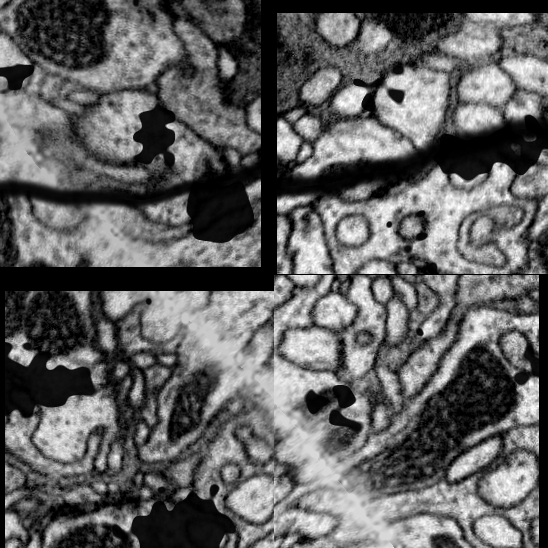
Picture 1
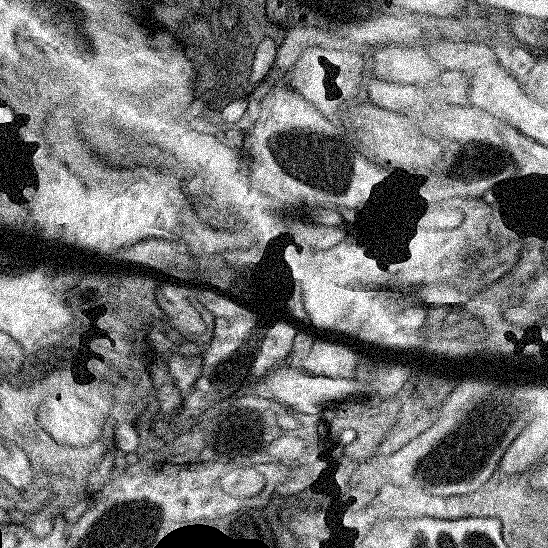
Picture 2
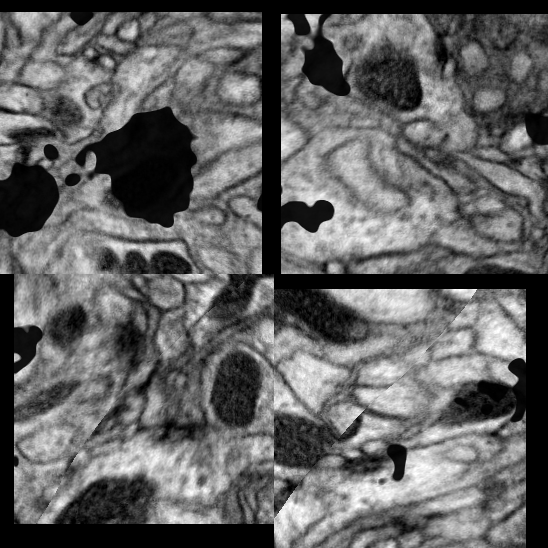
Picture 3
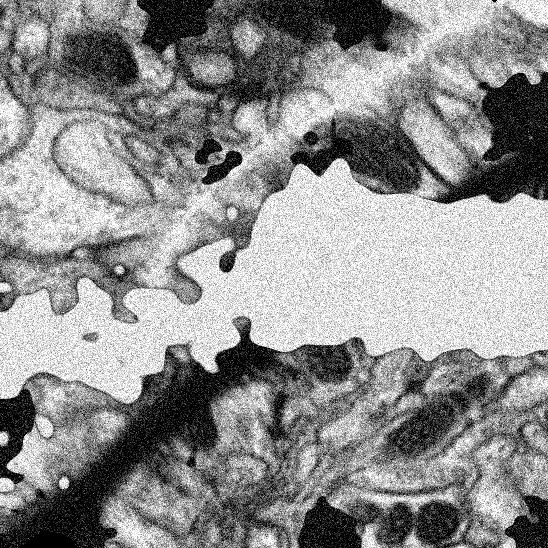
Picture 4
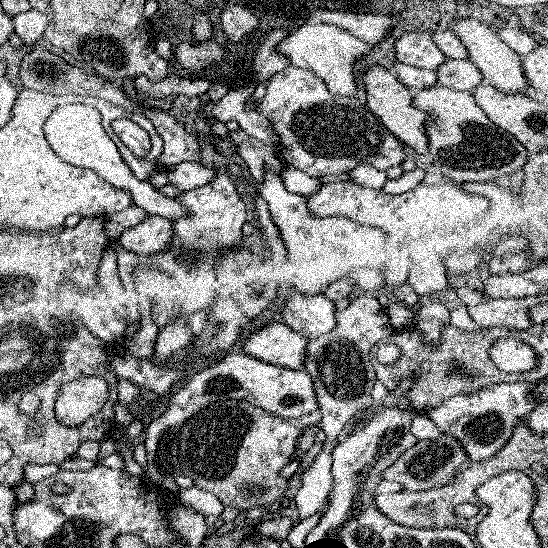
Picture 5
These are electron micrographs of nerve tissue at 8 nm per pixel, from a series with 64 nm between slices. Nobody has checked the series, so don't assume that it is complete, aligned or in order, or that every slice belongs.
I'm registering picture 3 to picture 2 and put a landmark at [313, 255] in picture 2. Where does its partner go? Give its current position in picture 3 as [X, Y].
[320, 497]

